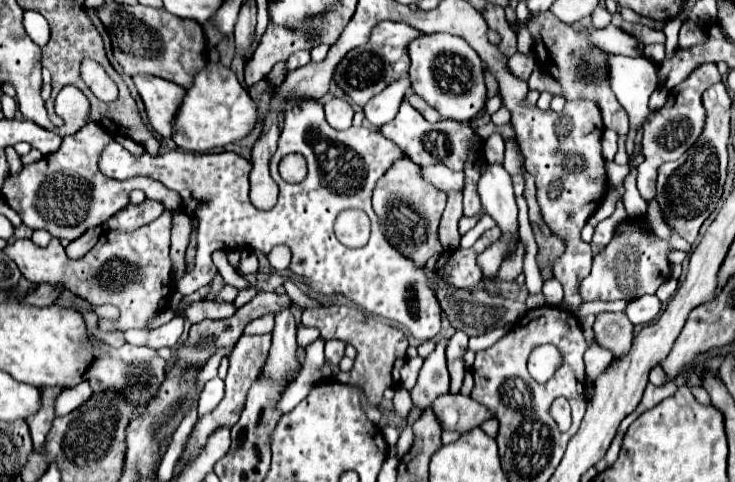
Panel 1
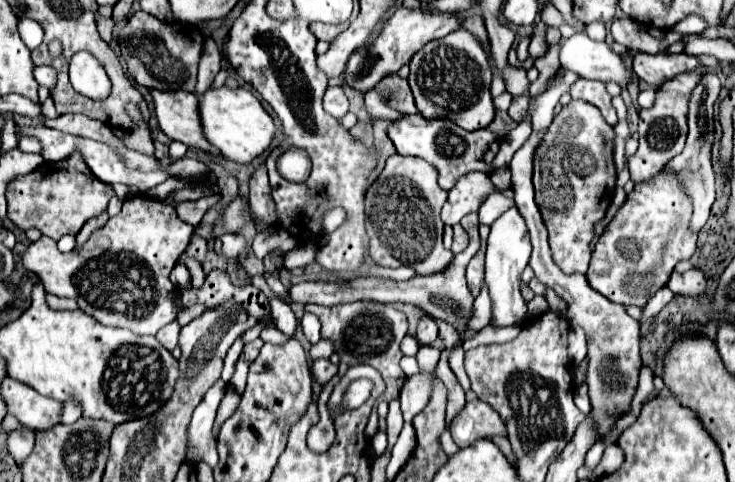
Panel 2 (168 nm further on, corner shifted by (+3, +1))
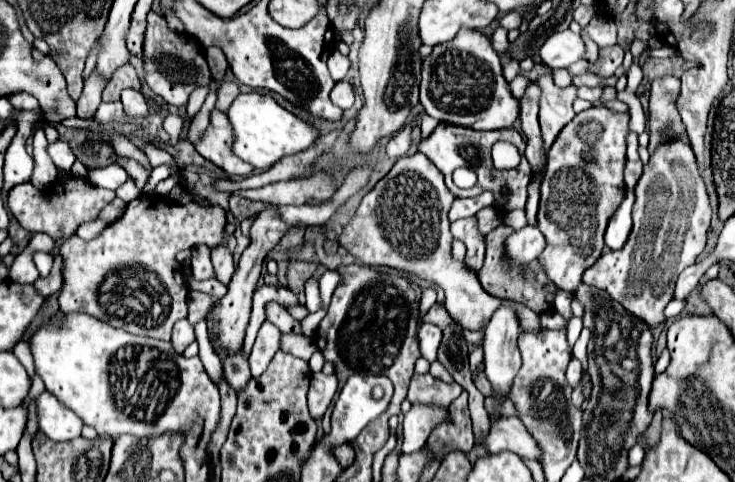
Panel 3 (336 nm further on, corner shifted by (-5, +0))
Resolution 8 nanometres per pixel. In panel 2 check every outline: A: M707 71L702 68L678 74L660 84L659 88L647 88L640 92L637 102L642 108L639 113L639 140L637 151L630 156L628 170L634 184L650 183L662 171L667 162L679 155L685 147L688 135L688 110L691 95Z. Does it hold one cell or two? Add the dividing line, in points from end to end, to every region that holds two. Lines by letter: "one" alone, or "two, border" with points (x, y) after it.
A: two, border (656, 88), (656, 96), (651, 106), (642, 109)

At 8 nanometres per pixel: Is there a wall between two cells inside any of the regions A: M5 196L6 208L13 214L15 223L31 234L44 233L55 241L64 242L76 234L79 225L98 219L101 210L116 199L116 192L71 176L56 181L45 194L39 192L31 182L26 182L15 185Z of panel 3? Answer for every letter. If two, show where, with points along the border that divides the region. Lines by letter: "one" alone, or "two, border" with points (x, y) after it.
A: one

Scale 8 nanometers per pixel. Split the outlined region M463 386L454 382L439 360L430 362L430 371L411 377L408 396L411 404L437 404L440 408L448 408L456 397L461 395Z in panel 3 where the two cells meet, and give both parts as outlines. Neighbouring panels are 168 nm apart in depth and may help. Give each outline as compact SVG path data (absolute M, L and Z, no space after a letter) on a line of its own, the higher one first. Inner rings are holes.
M439 360L430 362L430 371L428 373L432 375L432 377L440 379L446 383L454 383L453 376L449 374L447 369L445 369L444 365L442 365Z
M414 373L409 383L406 399L411 404L437 404L440 408L448 408L462 391L464 391L463 386L457 382L446 383L432 377L429 373Z

